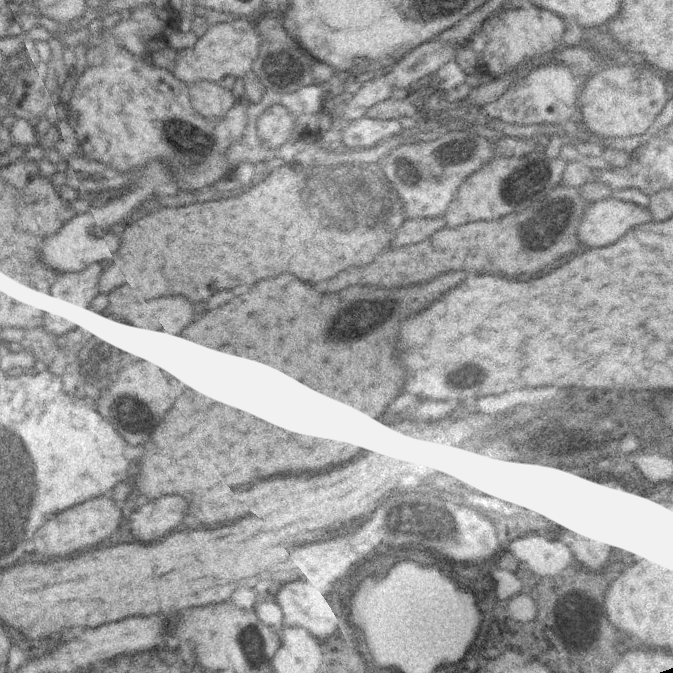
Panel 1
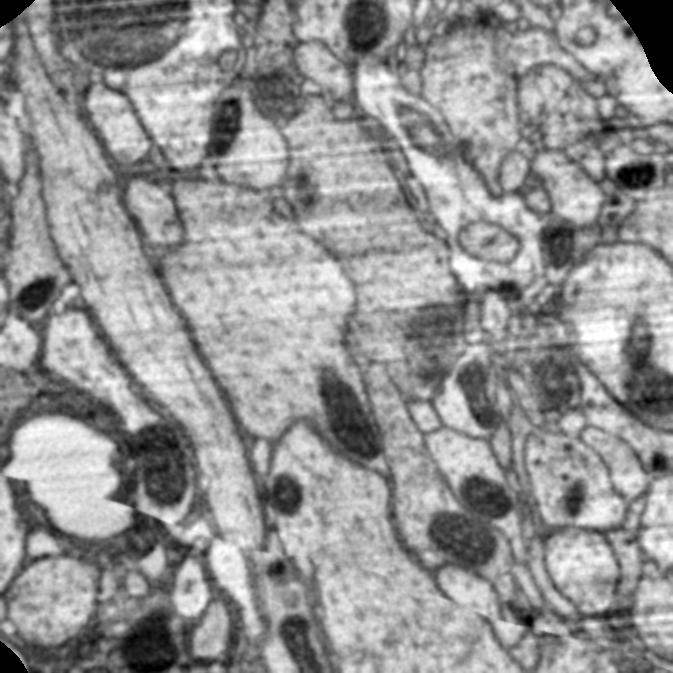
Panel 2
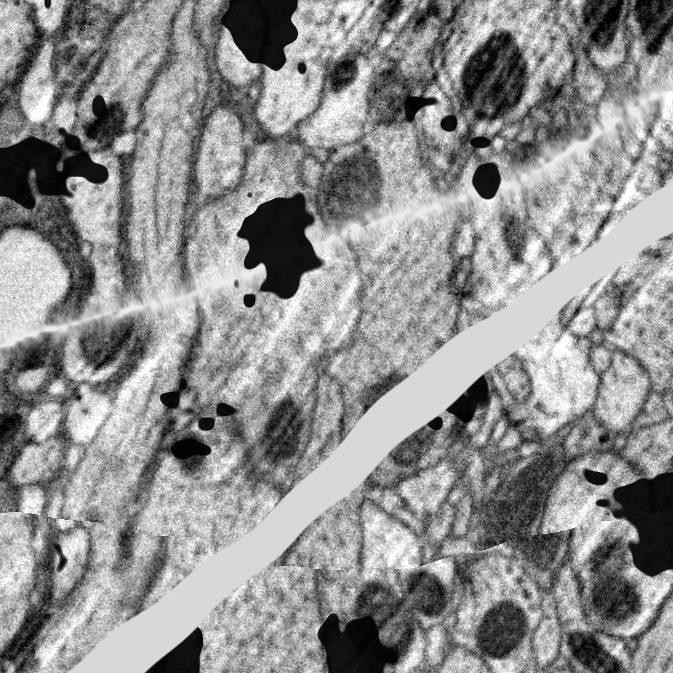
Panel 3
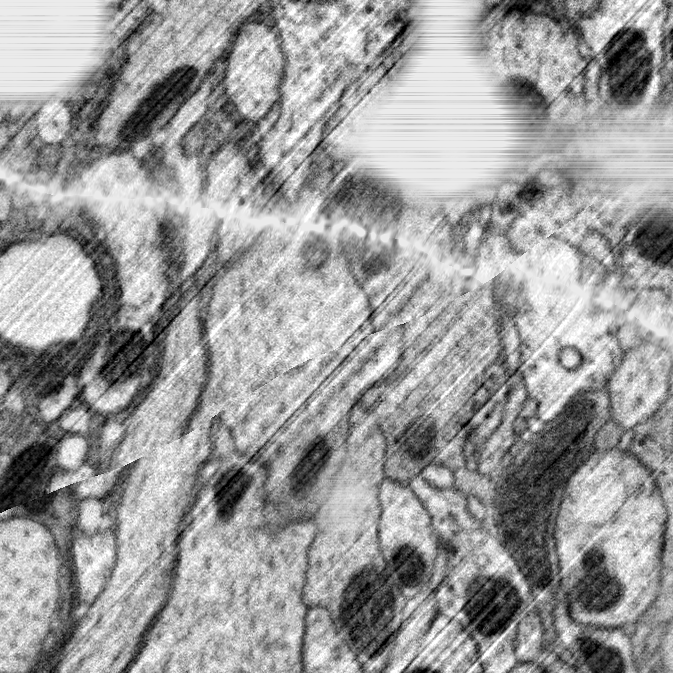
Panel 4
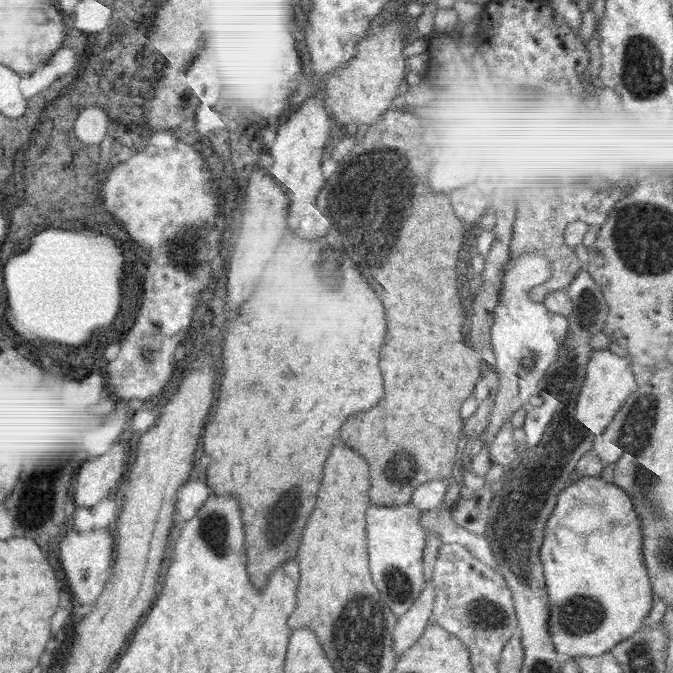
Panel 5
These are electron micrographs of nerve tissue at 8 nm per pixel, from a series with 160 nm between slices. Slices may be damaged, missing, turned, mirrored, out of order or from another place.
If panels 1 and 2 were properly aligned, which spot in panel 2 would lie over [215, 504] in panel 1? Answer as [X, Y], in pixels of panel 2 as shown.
[163, 242]

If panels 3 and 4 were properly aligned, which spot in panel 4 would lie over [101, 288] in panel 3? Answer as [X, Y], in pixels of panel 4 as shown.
[126, 307]

